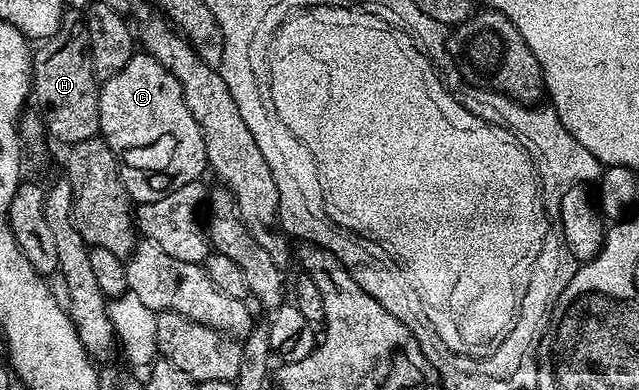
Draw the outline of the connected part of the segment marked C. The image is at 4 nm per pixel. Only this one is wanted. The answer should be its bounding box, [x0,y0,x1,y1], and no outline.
[98,51,207,203]

